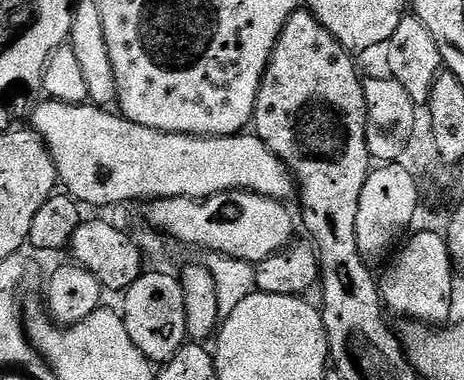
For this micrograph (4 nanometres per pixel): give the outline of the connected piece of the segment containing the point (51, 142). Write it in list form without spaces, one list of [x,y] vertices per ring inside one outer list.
[[[51,98],[36,105],[30,124],[52,155],[59,183],[68,187],[65,188],[67,195],[84,206],[93,204],[96,208],[108,208],[111,204],[128,204],[131,200],[151,202],[183,196],[191,200],[207,200],[223,192],[253,192],[288,202],[297,191],[288,168],[254,134],[200,137],[159,132],[138,126],[104,106],[91,102],[64,104]]]

